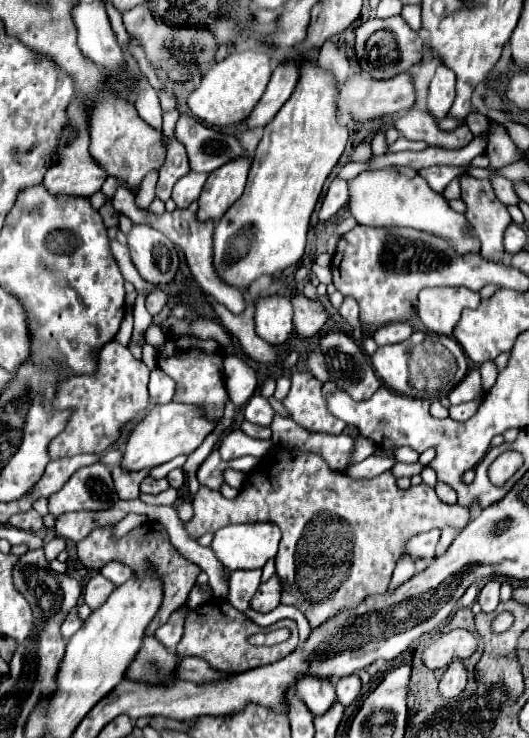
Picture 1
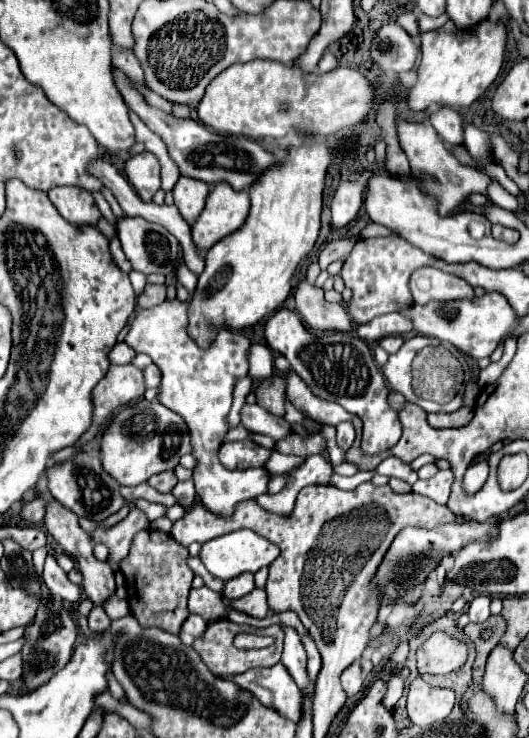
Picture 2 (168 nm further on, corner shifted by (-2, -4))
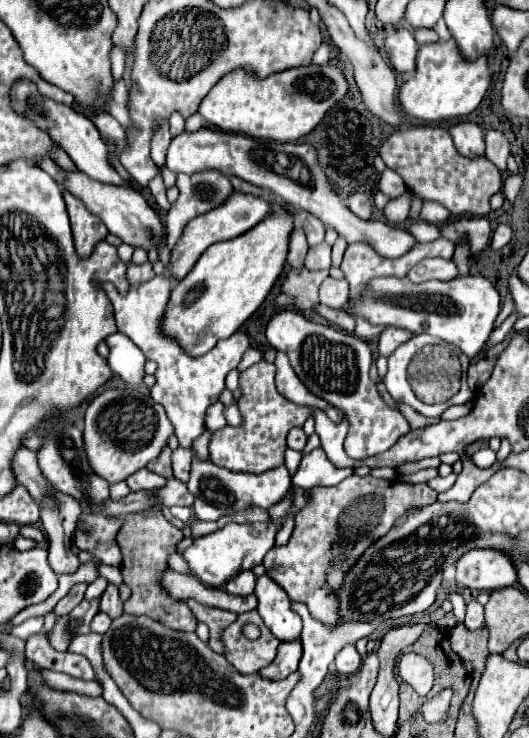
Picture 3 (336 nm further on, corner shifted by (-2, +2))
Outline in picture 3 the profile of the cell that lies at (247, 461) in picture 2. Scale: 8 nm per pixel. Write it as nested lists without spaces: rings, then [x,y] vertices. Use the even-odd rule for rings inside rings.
[[[259,361],[257,365],[245,369],[239,377],[243,395],[239,398],[239,410],[245,423],[241,427],[223,427],[213,433],[209,443],[209,459],[225,469],[243,473],[263,473],[267,469],[283,465],[283,451],[287,449],[285,437],[291,427],[301,427],[309,417],[311,409],[295,405],[279,395],[275,387],[275,365]]]

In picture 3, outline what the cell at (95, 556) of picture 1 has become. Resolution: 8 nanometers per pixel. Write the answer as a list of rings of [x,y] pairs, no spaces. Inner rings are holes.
[[[145,511],[131,513],[123,517],[123,527],[117,535],[117,543],[123,553],[123,581],[131,587],[131,597],[125,601],[125,613],[131,615],[147,615],[171,629],[177,631],[193,631],[197,625],[191,609],[173,599],[161,585],[163,573],[167,571],[167,559],[171,553],[177,553],[177,543],[183,539],[183,533],[171,525],[161,511]]]

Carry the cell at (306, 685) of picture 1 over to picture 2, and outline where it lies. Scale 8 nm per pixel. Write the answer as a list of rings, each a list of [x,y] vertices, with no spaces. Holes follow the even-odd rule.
[[[281,625],[281,629],[285,631],[285,649],[283,649],[281,663],[289,669],[291,677],[299,685],[301,693],[313,695],[315,689],[309,685],[309,679],[307,679],[307,655],[305,655],[303,643],[301,643],[297,631],[291,629],[289,625]]]

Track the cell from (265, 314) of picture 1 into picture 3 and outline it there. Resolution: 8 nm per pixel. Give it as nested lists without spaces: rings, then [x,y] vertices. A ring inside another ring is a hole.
[[[297,311],[277,313],[269,321],[265,335],[271,347],[287,353],[297,377],[313,395],[325,399],[333,407],[339,407],[347,413],[351,421],[345,439],[345,449],[349,457],[367,459],[379,455],[393,447],[397,439],[411,429],[407,419],[399,413],[399,409],[391,409],[381,399],[375,383],[371,381],[369,369],[373,365],[373,357],[367,341],[343,329],[313,323]]]

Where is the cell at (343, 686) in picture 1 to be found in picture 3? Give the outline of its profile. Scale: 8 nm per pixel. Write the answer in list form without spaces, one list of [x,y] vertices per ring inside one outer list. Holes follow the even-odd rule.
[[[345,645],[335,657],[335,671],[347,677],[347,675],[357,673],[359,667],[361,667],[361,655],[357,653],[355,645]]]

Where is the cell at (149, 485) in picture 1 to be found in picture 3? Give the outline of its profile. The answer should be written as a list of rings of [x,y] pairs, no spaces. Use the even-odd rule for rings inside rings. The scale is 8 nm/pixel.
[[[167,447],[167,451],[163,451],[163,455],[159,455],[159,459],[151,461],[147,465],[147,469],[153,471],[153,473],[157,473],[157,475],[161,475],[161,477],[165,477],[165,479],[171,479],[173,477],[173,469],[171,469],[171,449]]]

